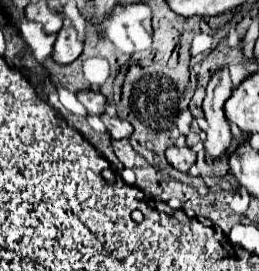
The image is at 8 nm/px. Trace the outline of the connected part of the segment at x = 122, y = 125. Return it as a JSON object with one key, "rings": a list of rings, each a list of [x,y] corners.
{"rings":[[[103,114],[101,118],[103,118],[103,122],[105,122],[105,126],[107,126],[107,132],[111,134],[111,138],[129,138],[129,136],[131,136],[133,126],[131,126],[127,120],[123,120],[123,118],[119,118],[119,116],[111,118],[109,114]]]}

